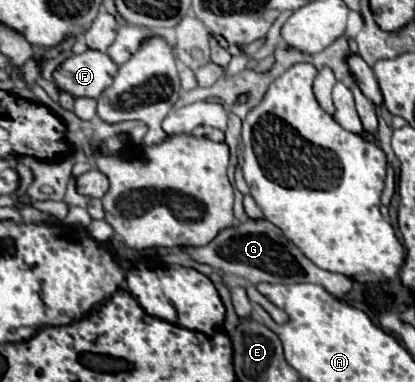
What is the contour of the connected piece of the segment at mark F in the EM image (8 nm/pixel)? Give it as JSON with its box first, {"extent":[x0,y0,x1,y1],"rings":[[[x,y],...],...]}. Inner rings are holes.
{"extent":[53,49,117,99],"rings":[[[87,49],[81,55],[71,55],[53,71],[53,83],[59,91],[67,91],[75,99],[97,99],[105,87],[113,83],[117,65],[107,53]]]}

